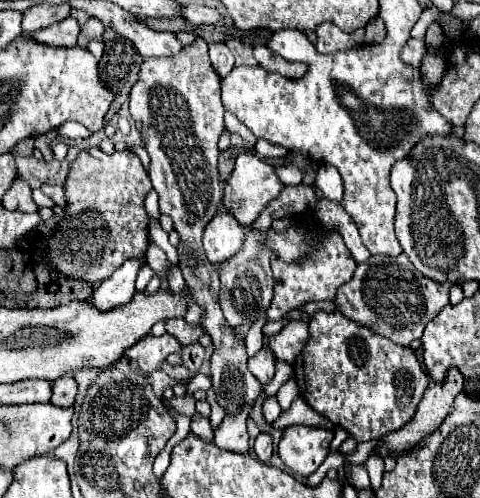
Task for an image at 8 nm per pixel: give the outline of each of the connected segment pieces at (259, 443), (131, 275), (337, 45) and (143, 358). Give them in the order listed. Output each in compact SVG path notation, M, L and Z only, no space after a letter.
M260 432L256 442L254 442L254 452L256 452L260 462L268 462L270 456L272 456L272 436Z
M146 256L126 260L126 264L122 264L110 278L106 278L94 290L94 294L90 296L94 308L98 308L98 310L110 310L110 308L116 308L116 306L126 304L132 298L134 290L136 290L132 286L136 282L138 270L144 264L146 264Z
M320 24L316 28L316 36L318 36L316 48L320 54L348 50L348 48L364 44L364 28L356 30L354 34L346 34L340 28L336 28L334 24Z
M148 334L138 344L128 348L124 356L128 360L134 360L142 372L152 372L166 360L168 354L180 352L180 348L182 346L178 344L178 340L174 340L174 336L170 336L170 334L164 334L160 338Z

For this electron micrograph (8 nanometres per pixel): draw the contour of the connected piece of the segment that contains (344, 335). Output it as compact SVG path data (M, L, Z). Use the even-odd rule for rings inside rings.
M338 310L314 312L308 328L310 328L310 338L298 360L292 364L292 368L294 368L294 380L300 388L300 396L318 414L346 428L358 442L366 442L378 436L386 436L388 432L396 432L414 416L422 392L430 382L430 378L426 376L426 372L422 370L416 358L414 348L398 346L390 342L374 334L370 328L348 320Z

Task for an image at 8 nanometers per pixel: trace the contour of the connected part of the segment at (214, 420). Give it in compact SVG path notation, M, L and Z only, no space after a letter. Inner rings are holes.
M210 388L208 390L208 402L212 404L212 414L210 414L210 424L212 424L212 428L218 428L218 424L224 420L224 410L216 404L216 400L212 398L214 396L214 390Z

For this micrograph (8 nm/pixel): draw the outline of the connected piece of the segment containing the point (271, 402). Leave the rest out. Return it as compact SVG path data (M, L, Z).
M272 396L272 398L266 398L266 402L264 402L264 418L272 424L276 418L278 418L278 414L282 412L282 408L280 408L280 404L278 404L278 400Z

